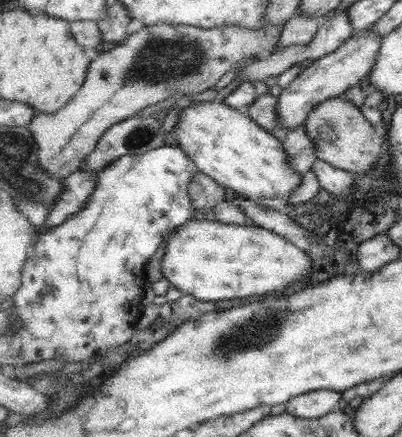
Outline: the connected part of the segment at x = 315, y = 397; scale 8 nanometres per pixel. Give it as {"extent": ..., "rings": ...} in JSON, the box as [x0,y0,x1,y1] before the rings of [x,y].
{"extent":[284,391,342,417],"rings":[[[312,391],[290,398],[284,404],[289,415],[298,417],[319,417],[338,409],[342,405],[341,393]]]}

